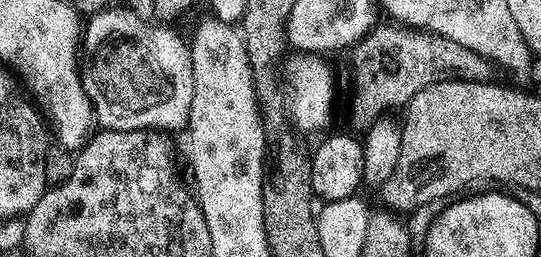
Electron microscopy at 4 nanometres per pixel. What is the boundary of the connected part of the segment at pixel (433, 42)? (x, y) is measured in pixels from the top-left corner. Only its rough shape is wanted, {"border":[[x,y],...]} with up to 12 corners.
{"border":[[404,25],[348,52],[353,123],[368,129],[419,89],[483,83],[494,64]]}

